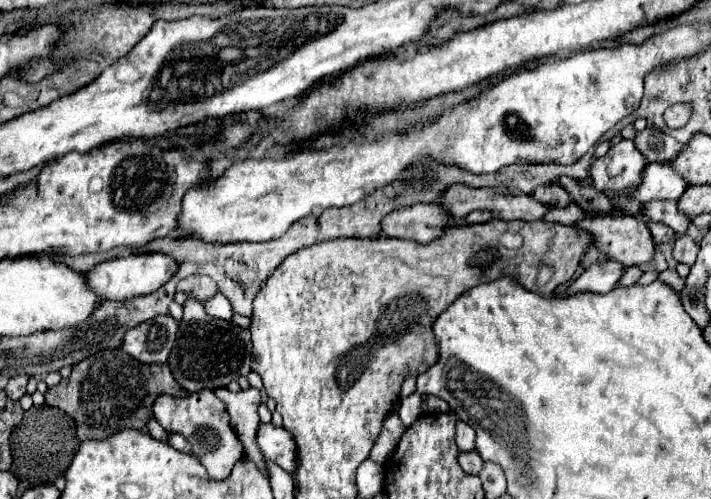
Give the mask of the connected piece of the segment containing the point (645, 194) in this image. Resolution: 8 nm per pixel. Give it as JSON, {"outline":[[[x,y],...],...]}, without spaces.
{"outline":[[[649,164],[643,172],[643,184],[639,188],[631,190],[629,194],[615,194],[611,198],[613,216],[623,214],[623,210],[619,208],[619,202],[623,198],[631,196],[641,204],[649,200],[679,200],[689,186],[691,184],[683,180],[669,164]]]}

